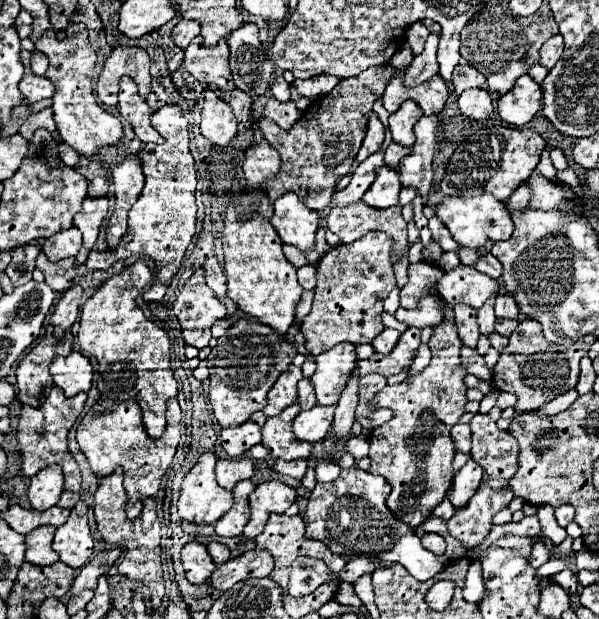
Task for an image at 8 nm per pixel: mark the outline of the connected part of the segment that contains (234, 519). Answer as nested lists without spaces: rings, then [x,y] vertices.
[[[238,481],[236,487],[232,489],[232,495],[234,495],[234,505],[232,509],[222,515],[214,529],[216,529],[216,535],[220,537],[240,537],[242,535],[242,529],[244,525],[248,523],[250,519],[250,507],[248,507],[248,495],[256,489],[256,485],[252,481]]]

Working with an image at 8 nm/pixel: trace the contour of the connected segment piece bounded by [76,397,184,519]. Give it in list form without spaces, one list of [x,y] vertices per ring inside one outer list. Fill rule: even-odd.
[[[128,399],[122,403],[116,403],[114,407],[102,407],[96,403],[92,411],[80,421],[76,429],[76,441],[80,445],[80,451],[86,455],[92,471],[100,477],[110,475],[114,467],[124,469],[124,491],[126,491],[126,515],[130,519],[136,519],[142,511],[142,499],[156,497],[162,475],[170,467],[176,447],[182,437],[182,411],[178,407],[178,399],[170,399],[170,425],[166,427],[164,435],[158,439],[152,439],[144,425],[142,425],[142,409],[136,401]]]

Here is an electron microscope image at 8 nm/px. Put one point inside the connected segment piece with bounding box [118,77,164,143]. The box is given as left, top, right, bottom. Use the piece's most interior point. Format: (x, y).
(132, 107)

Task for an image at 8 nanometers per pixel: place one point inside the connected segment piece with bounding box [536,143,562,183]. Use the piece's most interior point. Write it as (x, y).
(545, 166)

